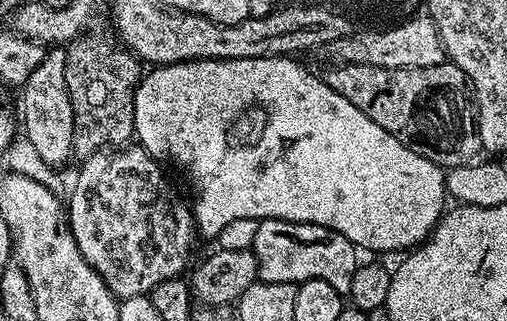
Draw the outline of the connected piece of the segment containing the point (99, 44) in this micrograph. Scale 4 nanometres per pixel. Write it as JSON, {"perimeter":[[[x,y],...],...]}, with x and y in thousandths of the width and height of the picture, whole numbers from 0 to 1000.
{"perimeter":[[[168,100],[130,143],[130,287],[138,287],[138,324],[146,336],[146,470],[158,486],[207,461],[237,461],[262,439],[264,299],[280,240],[280,196],[266,168],[219,115],[181,103]]]}

